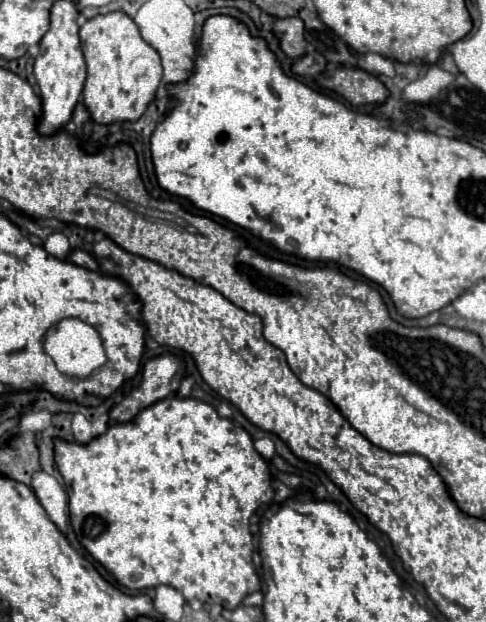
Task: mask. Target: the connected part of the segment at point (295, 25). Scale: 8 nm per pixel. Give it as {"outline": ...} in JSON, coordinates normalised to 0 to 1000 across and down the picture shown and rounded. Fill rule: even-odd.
{"outline":[[[584,29],[568,32],[564,51],[576,61],[580,80],[597,93],[621,93],[630,87],[630,61],[626,61],[626,35],[617,29]]]}

